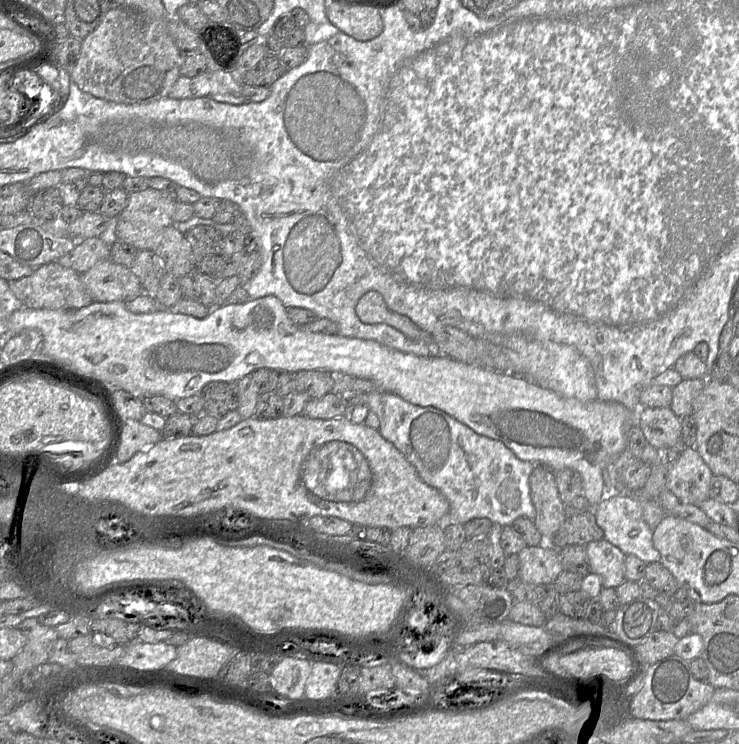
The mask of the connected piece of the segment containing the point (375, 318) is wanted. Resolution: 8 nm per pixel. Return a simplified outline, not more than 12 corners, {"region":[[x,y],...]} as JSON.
{"region":[[376,291],[365,293],[355,312],[366,324],[383,323],[437,354],[430,333],[391,311]]}

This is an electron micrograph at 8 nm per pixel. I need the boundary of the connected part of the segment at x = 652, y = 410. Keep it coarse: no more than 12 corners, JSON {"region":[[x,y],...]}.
{"region":[[641,407],[648,444],[671,447],[681,437],[670,407]]}

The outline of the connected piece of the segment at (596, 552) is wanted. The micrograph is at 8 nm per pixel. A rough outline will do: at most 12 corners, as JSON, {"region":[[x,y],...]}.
{"region":[[607,540],[585,545],[603,588],[624,579],[626,555]]}

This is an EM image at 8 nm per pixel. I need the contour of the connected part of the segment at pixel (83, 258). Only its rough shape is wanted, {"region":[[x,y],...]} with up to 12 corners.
{"region":[[100,237],[78,240],[53,262],[84,273],[110,259]]}

